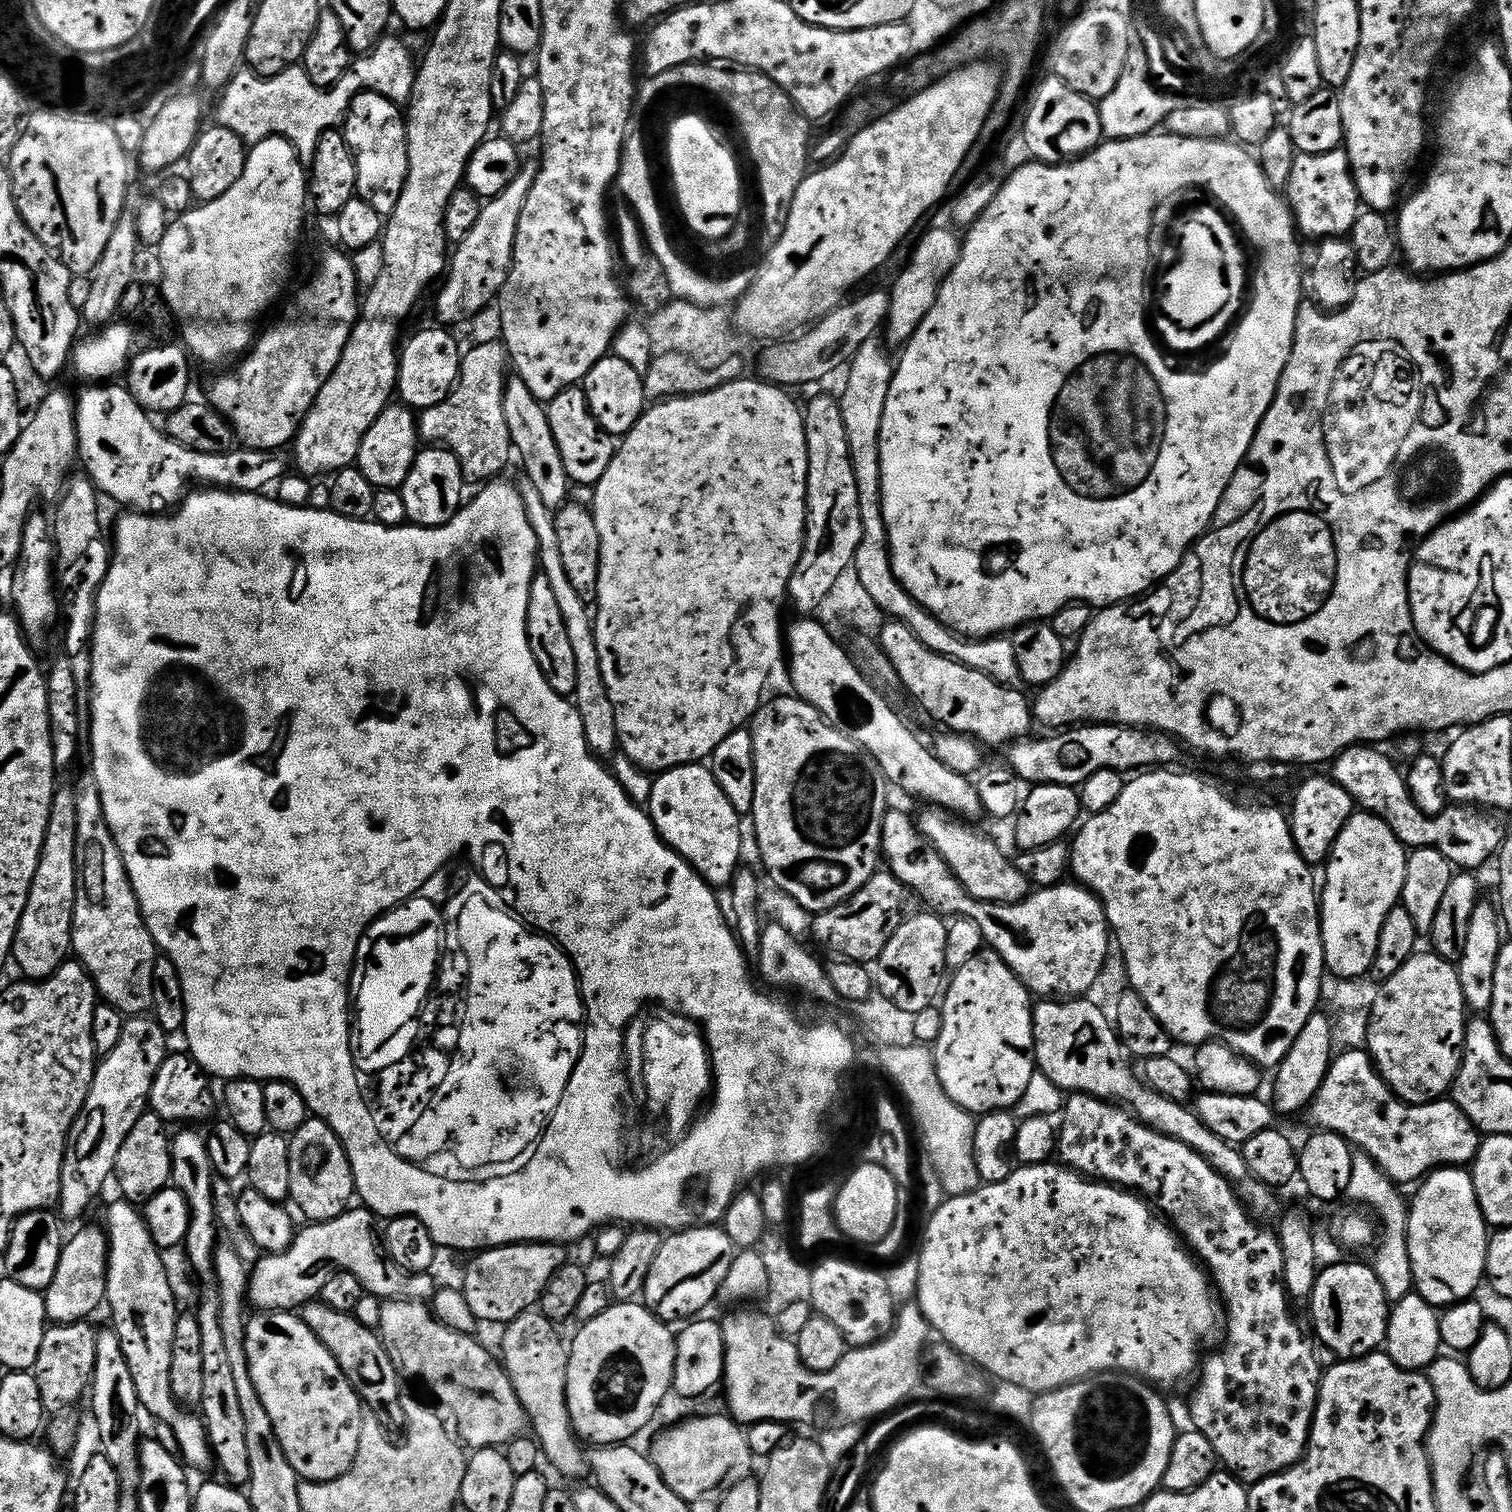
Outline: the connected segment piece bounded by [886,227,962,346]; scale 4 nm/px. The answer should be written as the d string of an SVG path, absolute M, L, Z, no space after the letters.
M951 227L948 228L932 228L917 242L908 265L901 270L900 277L893 282L892 288L890 287L889 312L886 321L889 345L903 346L910 338L914 338L926 314L930 314L944 280L954 270L960 257L962 240L959 235L955 236L957 233Z

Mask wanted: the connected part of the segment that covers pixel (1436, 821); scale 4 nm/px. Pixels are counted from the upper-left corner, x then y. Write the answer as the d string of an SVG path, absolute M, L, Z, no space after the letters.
M1357 746L1348 748L1336 757L1331 765L1331 779L1336 781L1338 786L1342 786L1342 790L1346 790L1346 794L1350 794L1353 801L1363 811L1372 812L1378 818L1382 818L1390 826L1390 830L1394 830L1394 834L1403 843L1404 847L1409 850L1418 848L1433 848L1438 850L1448 859L1448 861L1460 870L1476 870L1472 868L1480 868L1488 859L1495 857L1500 851L1500 847L1504 844L1506 829L1504 824L1499 820L1499 815L1489 814L1487 811L1481 810L1476 806L1448 806L1443 812L1436 816L1427 816L1420 809L1416 808L1412 796L1408 793L1407 782L1402 772L1392 765L1392 760L1388 756L1380 753L1381 749L1376 746Z

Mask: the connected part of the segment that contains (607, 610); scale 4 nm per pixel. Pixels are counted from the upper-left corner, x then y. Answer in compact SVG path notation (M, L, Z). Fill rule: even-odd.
M739 378L721 385L720 388L712 389L706 393L698 393L696 396L680 396L676 399L662 399L653 403L645 411L632 431L619 441L614 458L610 466L606 466L606 474L594 486L596 492L592 496L590 511L594 518L594 526L598 528L600 539L600 569L598 570L598 590L594 597L594 625L597 642L598 661L601 663L601 672L604 675L606 690L609 692L610 702L616 708L617 738L619 747L640 768L649 768L652 774L666 772L670 768L677 768L683 764L695 764L704 762L711 757L712 751L731 732L741 731L756 715L756 709L762 703L760 691L768 684L768 675L772 667L782 660L782 624L780 628L780 607L786 604L788 595L788 583L794 574L794 570L800 561L800 555L804 549L804 528L808 525L808 451L806 450L806 430L804 429L804 414L801 405L796 405L788 396L789 393L783 387L771 382L765 382L759 378L745 380Z

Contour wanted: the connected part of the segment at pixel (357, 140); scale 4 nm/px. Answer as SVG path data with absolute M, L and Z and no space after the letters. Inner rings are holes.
M358 92L342 124L344 140L354 149L356 158L356 191L378 214L392 215L408 177L408 125L401 105L388 100L380 92Z

